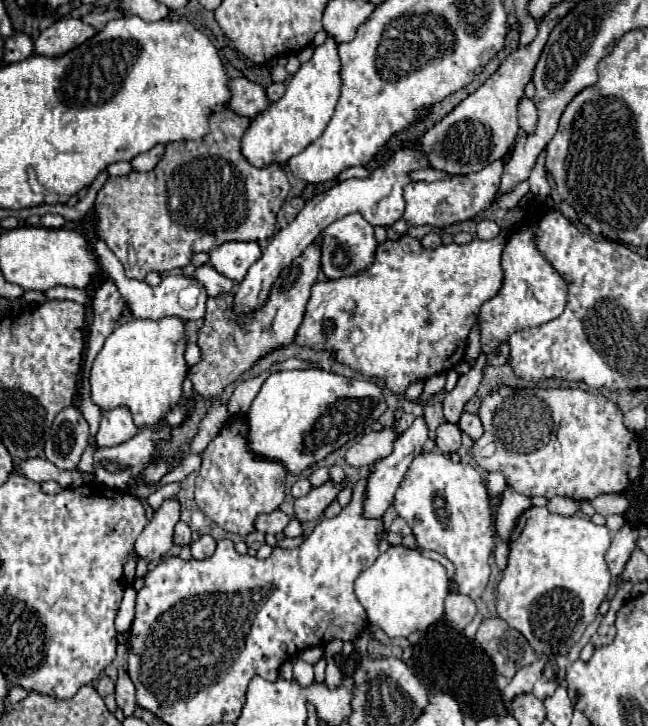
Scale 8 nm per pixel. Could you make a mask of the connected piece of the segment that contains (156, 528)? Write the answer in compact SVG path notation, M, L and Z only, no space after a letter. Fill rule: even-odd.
M176 498L164 500L162 506L154 510L152 520L138 536L136 554L146 560L162 558L174 546L172 538L178 520L180 520L180 502Z

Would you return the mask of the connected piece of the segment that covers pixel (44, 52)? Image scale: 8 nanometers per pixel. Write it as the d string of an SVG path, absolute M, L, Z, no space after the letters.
M68 18L68 20L58 20L50 28L46 28L38 40L34 42L36 54L40 56L62 56L68 50L84 44L96 34L96 28L90 24L84 24L82 20Z

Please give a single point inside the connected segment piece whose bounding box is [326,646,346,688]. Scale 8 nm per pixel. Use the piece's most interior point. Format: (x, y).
(334, 677)

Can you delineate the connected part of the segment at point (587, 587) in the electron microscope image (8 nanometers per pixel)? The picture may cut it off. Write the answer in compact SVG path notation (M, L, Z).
M528 508L518 518L508 542L508 566L498 584L498 616L520 630L536 654L566 654L568 648L580 640L584 628L594 620L598 606L610 590L610 570L604 560L610 542L610 530L606 526L596 526L584 516L556 516L546 508Z

